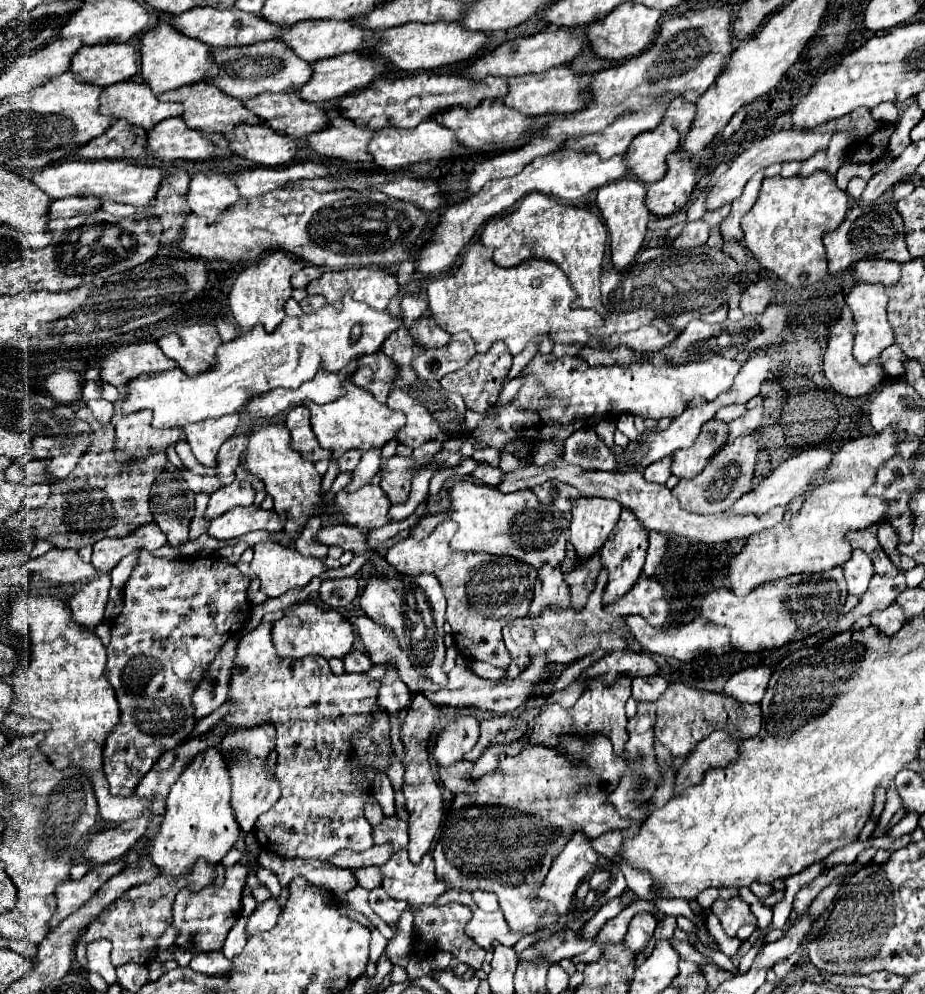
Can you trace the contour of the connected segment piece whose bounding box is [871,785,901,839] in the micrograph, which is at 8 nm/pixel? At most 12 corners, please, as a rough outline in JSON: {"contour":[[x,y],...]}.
{"contour":[[891,785],[886,792],[886,802],[881,821],[871,839],[885,837],[889,819],[901,807],[901,799]]}

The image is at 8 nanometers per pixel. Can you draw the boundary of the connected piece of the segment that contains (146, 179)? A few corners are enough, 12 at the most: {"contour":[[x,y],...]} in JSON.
{"contour":[[127,161],[49,165],[33,183],[51,199],[149,205],[165,169]]}

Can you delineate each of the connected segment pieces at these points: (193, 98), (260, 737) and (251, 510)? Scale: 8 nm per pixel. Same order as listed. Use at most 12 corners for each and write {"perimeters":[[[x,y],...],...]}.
{"perimeters":[[[203,81],[159,95],[205,133],[263,123],[235,97]],[[275,727],[229,731],[231,807],[239,829],[251,833],[257,817],[281,797],[267,773]],[[251,505],[213,519],[207,533],[237,539],[283,531],[285,515]]]}

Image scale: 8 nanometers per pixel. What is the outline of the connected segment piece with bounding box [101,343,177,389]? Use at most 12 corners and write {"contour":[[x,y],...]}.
{"contour":[[157,343],[123,345],[101,359],[101,379],[117,389],[141,373],[177,363]]}

